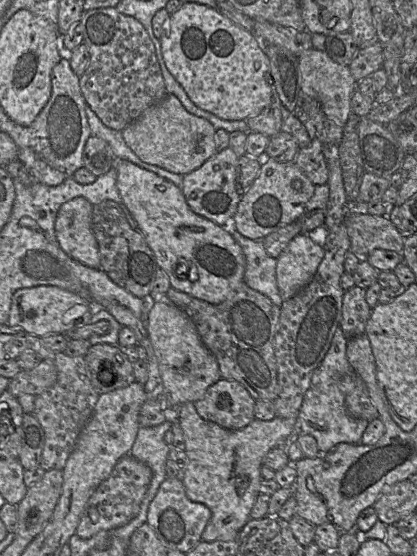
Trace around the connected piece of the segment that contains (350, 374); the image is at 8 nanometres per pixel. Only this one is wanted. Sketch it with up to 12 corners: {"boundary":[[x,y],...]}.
{"boundary":[[338,327],[305,392],[295,436],[320,453],[361,444],[369,423],[352,417],[345,397],[356,377]]}

